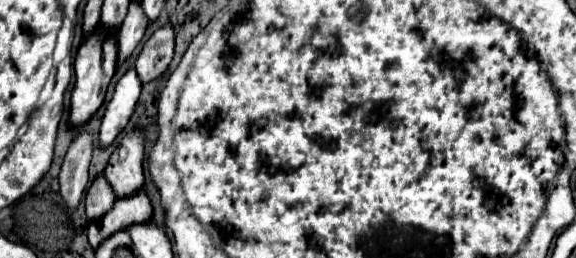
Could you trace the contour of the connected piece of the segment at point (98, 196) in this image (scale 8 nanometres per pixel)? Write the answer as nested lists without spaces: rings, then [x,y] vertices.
[[[105,173],[97,175],[97,179],[91,183],[87,197],[85,197],[85,207],[87,207],[87,217],[99,219],[101,215],[105,215],[111,205],[115,203],[115,193],[109,189],[109,181],[105,181]]]

